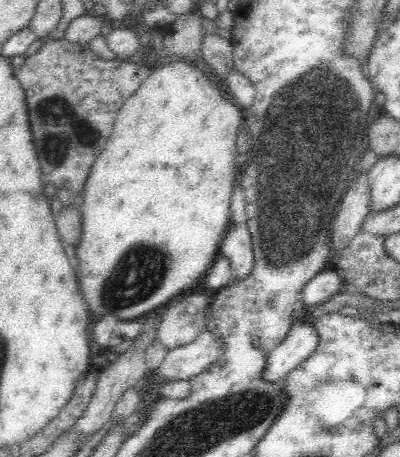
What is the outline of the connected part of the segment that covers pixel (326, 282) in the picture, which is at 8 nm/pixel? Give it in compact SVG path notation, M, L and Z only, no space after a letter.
M334 270L320 271L302 289L302 302L306 307L324 302L332 295L341 292L344 285L344 279L340 279Z

